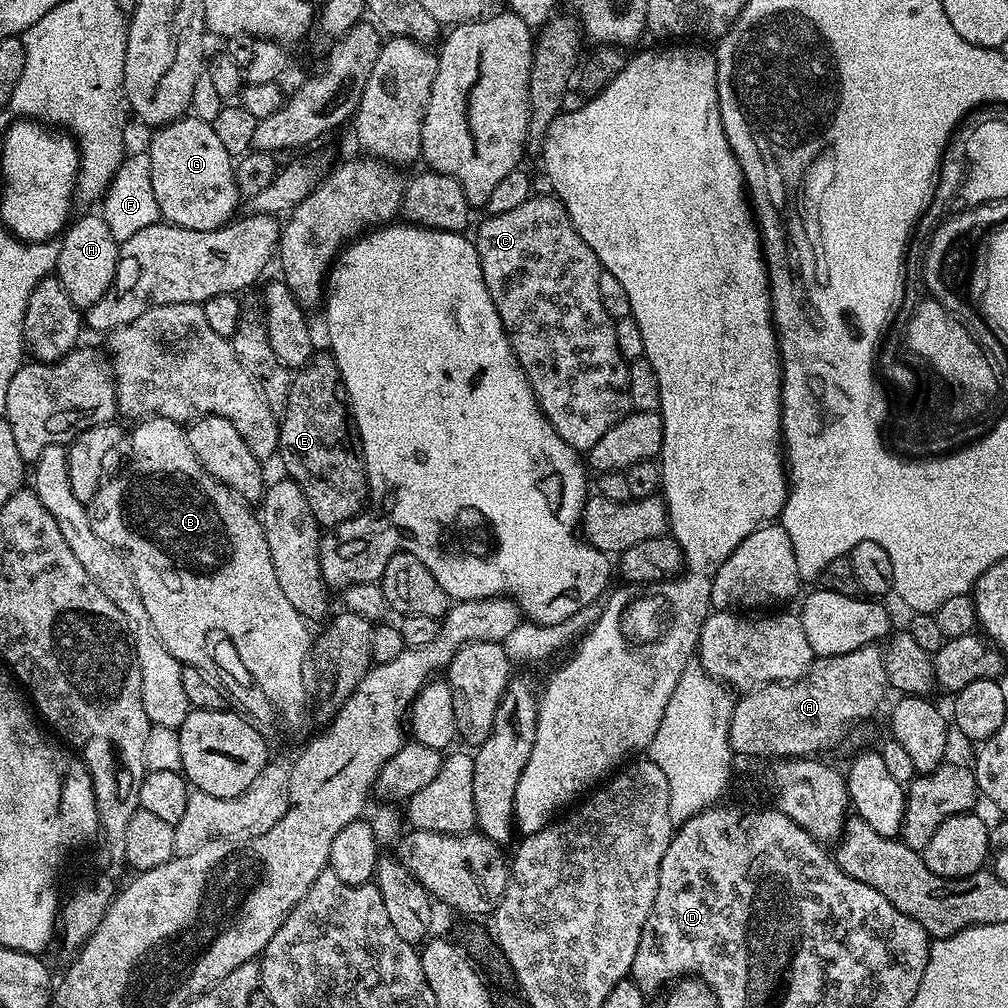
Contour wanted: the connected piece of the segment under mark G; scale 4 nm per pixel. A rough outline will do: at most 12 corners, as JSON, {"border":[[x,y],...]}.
{"border":[[183,116],[146,148],[161,217],[218,229],[242,195],[209,121]]}

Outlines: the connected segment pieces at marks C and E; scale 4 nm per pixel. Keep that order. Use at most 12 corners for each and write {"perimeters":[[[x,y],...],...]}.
{"perimeters":[[[534,194],[474,243],[516,361],[584,454],[632,408],[600,259]],[[331,355],[293,375],[278,460],[321,526],[363,513],[368,471]]]}

